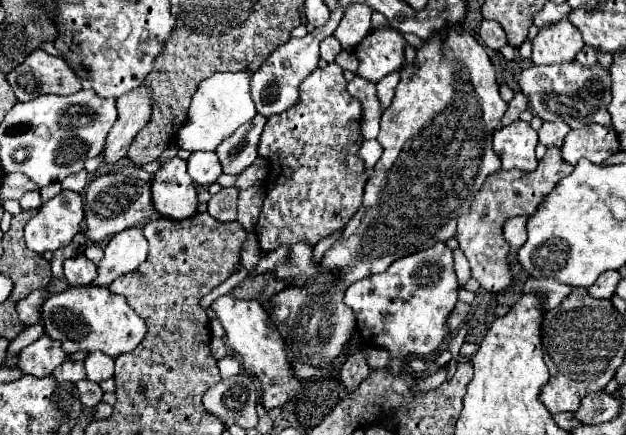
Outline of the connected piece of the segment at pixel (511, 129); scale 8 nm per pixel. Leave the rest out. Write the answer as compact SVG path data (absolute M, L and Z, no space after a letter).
M518 119L494 133L494 151L502 159L502 169L534 171L538 165L536 149L538 133L530 123Z

